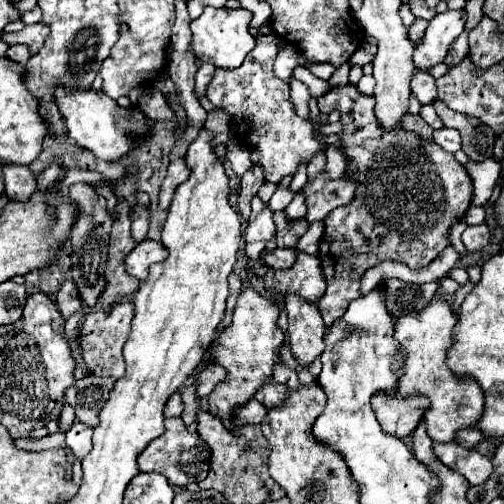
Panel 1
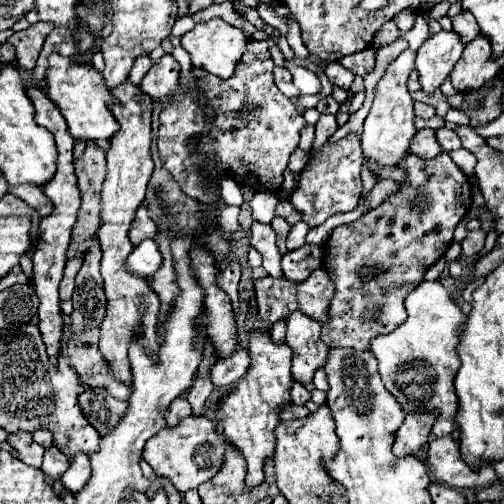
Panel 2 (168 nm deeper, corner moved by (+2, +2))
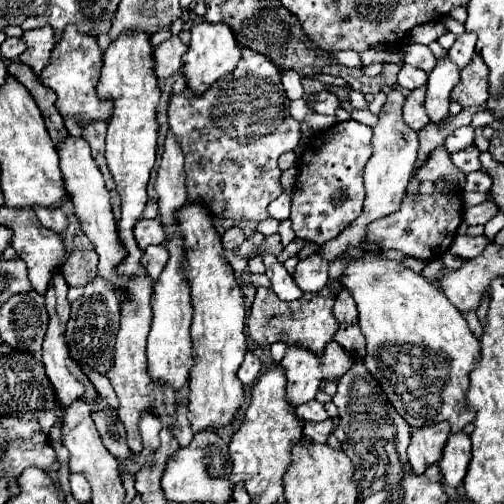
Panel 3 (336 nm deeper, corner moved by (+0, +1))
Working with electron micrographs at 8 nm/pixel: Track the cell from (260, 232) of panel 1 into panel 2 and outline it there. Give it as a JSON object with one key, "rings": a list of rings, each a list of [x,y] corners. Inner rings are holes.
{"rings":[[[254,221],[250,227],[250,245],[264,257],[262,267],[268,271],[270,277],[282,277],[280,259],[282,253],[276,247],[276,233],[270,225]]]}

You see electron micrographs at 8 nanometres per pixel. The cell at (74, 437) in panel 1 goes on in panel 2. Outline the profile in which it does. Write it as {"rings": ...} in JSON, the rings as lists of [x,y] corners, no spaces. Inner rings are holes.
{"rings":[[[78,453],[72,459],[72,465],[68,467],[68,471],[62,475],[62,483],[66,489],[76,493],[76,489],[80,489],[88,479],[90,479],[90,461],[84,453]]]}

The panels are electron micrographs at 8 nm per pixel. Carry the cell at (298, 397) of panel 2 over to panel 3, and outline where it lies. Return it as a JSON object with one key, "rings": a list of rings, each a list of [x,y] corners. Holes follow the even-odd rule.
{"rings":[[[312,400],[312,402],[306,402],[302,406],[296,408],[296,416],[302,420],[302,422],[322,422],[328,418],[326,410],[324,410],[324,404]]]}

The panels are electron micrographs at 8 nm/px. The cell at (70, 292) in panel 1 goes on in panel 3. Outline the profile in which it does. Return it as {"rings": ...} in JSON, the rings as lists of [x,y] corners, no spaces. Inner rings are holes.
{"rings":[[[94,250],[88,252],[72,252],[62,268],[64,280],[68,286],[86,286],[92,278],[96,278],[96,264],[98,264],[98,254]]]}

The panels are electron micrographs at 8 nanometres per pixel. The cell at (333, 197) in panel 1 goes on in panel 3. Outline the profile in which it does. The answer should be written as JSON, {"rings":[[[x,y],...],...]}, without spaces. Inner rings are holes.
{"rings":[[[340,122],[324,132],[316,132],[316,138],[306,146],[298,162],[298,178],[292,190],[292,230],[296,238],[324,244],[336,238],[348,224],[352,224],[364,204],[364,166],[370,160],[372,146],[364,142],[364,126],[358,122]]]}

